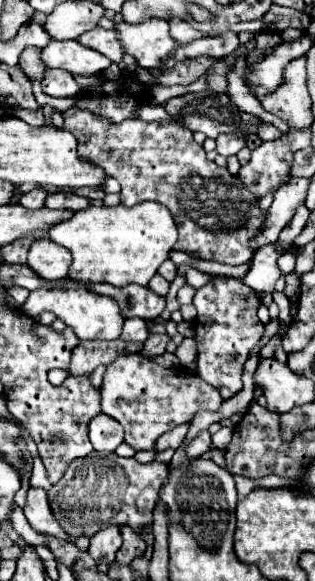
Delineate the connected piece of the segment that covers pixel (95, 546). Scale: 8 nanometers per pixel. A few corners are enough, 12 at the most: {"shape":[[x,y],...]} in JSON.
{"shape":[[108,525],[90,537],[96,563],[112,563],[122,545],[120,527]]}

